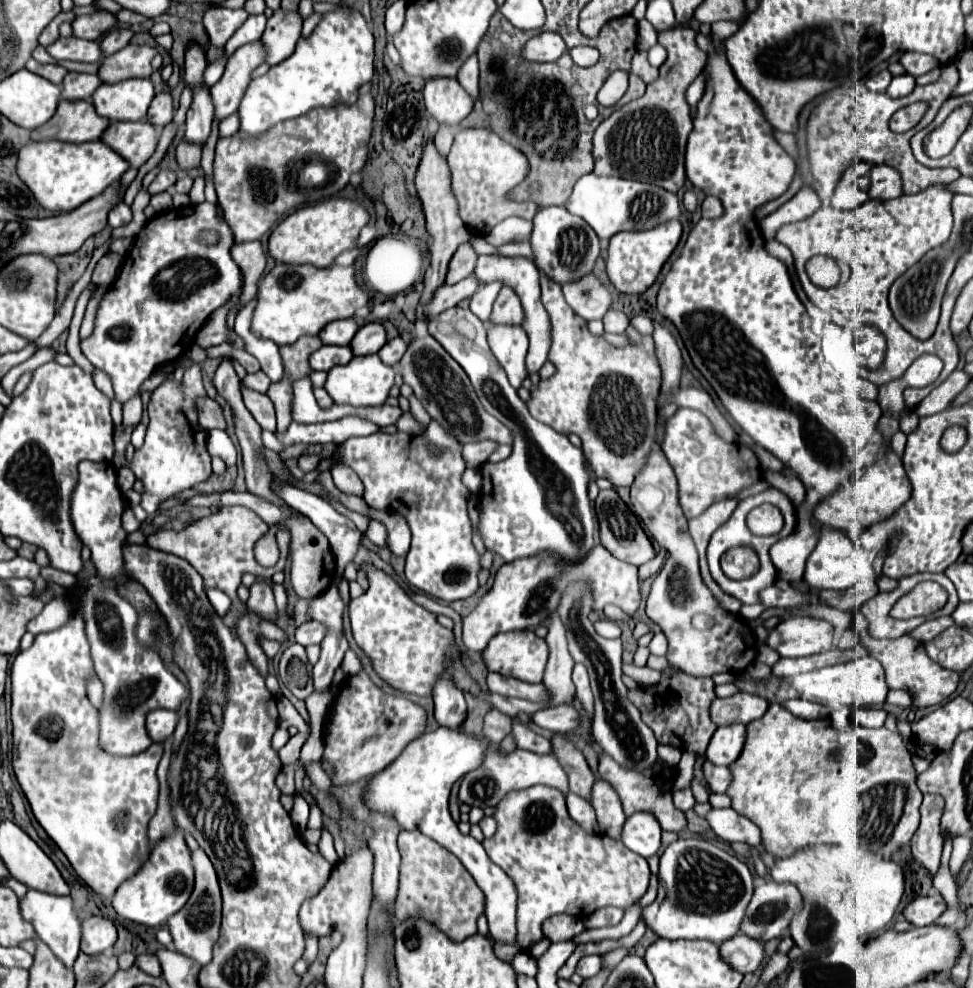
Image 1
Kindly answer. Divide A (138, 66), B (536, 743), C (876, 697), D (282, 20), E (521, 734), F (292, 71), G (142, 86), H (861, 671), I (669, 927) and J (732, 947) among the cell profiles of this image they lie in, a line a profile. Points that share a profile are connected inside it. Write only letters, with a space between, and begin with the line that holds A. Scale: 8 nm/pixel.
A
B E
C H
D
F
G
I
J

